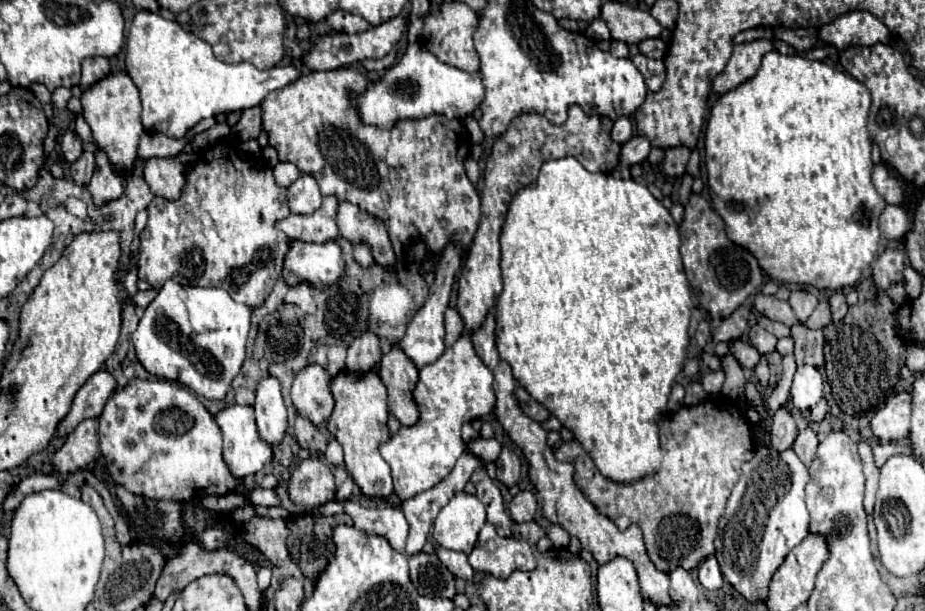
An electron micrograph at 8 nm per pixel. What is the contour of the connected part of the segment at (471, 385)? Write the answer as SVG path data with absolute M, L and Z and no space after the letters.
M461 335L435 363L419 371L415 403L421 415L417 425L401 427L397 435L391 435L391 439L379 447L383 459L391 467L395 495L401 501L411 499L445 479L459 455L467 451L467 445L461 439L461 425L495 409L493 373L477 357L469 335Z

